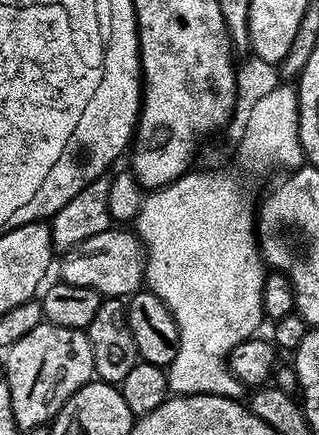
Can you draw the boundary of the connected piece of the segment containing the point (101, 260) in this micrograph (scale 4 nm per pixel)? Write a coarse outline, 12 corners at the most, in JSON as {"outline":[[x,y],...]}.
{"outline":[[107,230],[59,257],[59,279],[104,298],[144,284],[135,233]]}

